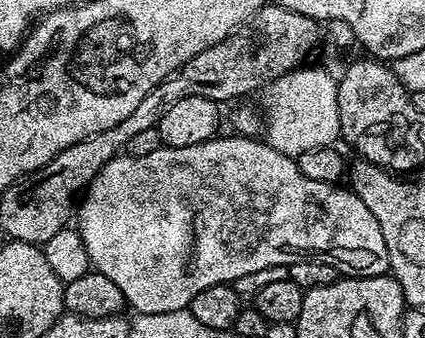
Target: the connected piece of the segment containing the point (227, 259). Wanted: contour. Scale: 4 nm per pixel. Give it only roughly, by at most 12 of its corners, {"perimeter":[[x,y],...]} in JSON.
{"perimeter":[[256,137],[122,153],[75,214],[137,314],[323,260],[390,273],[352,189]]}

